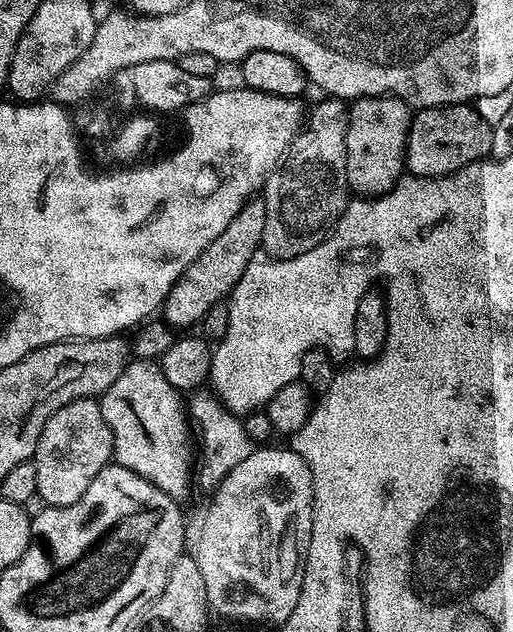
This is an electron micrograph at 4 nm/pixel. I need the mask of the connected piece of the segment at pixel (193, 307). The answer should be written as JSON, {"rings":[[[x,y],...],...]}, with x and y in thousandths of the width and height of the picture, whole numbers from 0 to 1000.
{"rings":[[[509,315],[481,318],[468,340],[460,340],[460,347],[452,347],[452,353],[444,353],[444,359],[437,359],[437,366],[429,366],[429,372],[413,378],[409,389],[363,424],[355,440],[335,454],[335,460],[327,460],[312,491],[326,516],[347,524],[368,522],[363,521],[368,514],[384,516],[394,502],[405,498],[405,486],[446,472],[468,435],[476,435],[476,422],[483,422],[487,411],[505,399],[517,332]]]}

